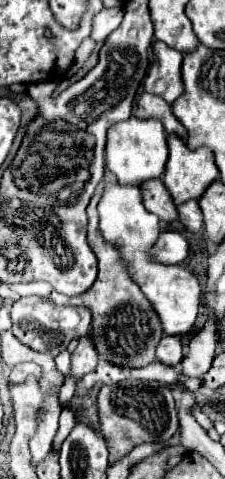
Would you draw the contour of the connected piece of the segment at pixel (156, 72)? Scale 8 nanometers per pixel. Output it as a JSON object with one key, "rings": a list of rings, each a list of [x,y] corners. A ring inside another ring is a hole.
{"rings":[[[155,42],[151,46],[153,60],[151,60],[151,68],[149,68],[149,76],[145,78],[145,90],[155,94],[155,82],[163,80],[167,84],[167,88],[161,92],[161,98],[167,100],[169,104],[183,92],[183,84],[181,84],[181,52],[175,48],[169,48],[163,42]]]}

